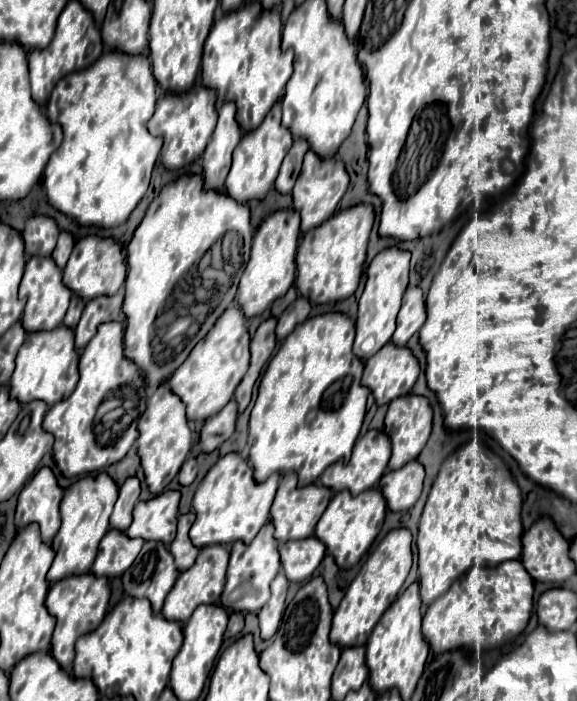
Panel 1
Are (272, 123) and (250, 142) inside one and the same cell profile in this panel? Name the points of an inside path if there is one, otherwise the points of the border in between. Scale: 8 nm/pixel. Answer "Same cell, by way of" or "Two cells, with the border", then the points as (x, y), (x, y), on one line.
Same cell, by way of (258, 138)

